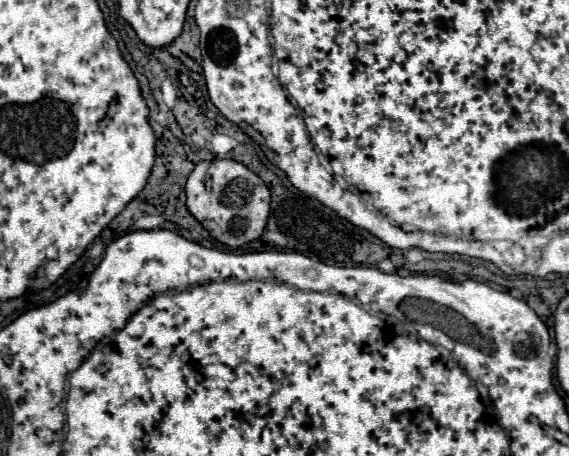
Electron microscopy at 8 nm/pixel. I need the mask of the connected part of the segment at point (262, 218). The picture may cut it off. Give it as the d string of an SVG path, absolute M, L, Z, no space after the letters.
M235 160L199 162L187 178L187 208L209 230L209 234L225 246L239 248L257 240L271 214L271 194L265 182L245 164Z

